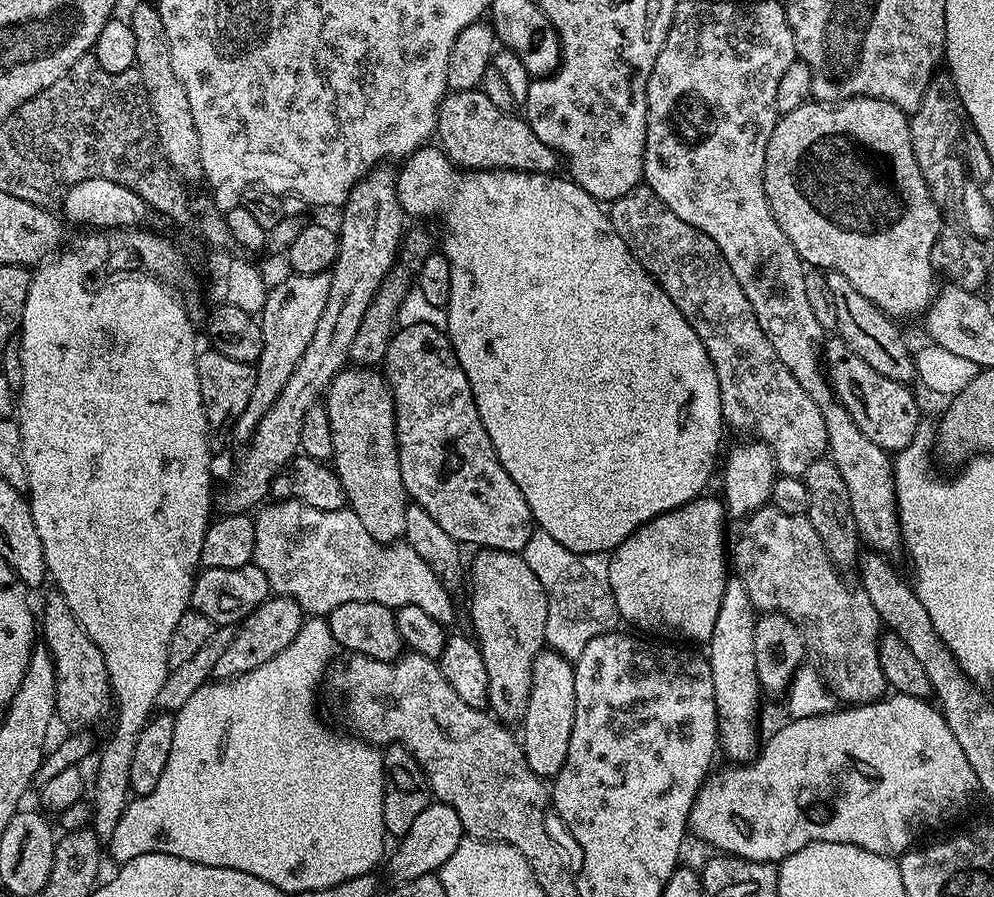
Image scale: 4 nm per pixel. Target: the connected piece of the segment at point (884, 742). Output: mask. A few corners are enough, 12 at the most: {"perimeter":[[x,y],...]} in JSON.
{"perimeter":[[899,694],[792,718],[713,771],[688,831],[771,864],[899,858],[977,795]]}

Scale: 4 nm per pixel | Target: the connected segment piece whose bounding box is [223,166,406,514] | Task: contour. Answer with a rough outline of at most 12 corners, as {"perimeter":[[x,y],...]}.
{"perimeter":[[397,169],[354,185],[330,294],[302,362],[228,480],[225,513],[269,499],[302,418],[349,363],[397,263]]}

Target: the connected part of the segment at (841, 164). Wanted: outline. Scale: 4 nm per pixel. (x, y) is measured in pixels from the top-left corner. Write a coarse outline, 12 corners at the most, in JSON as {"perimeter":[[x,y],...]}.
{"perimeter":[[783,113],[770,210],[805,265],[904,322],[942,213],[909,113]]}

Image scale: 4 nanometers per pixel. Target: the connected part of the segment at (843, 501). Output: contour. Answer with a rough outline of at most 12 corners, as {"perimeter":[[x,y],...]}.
{"perimeter":[[831,459],[802,479],[807,518],[837,568],[855,569],[862,541],[846,482]]}

